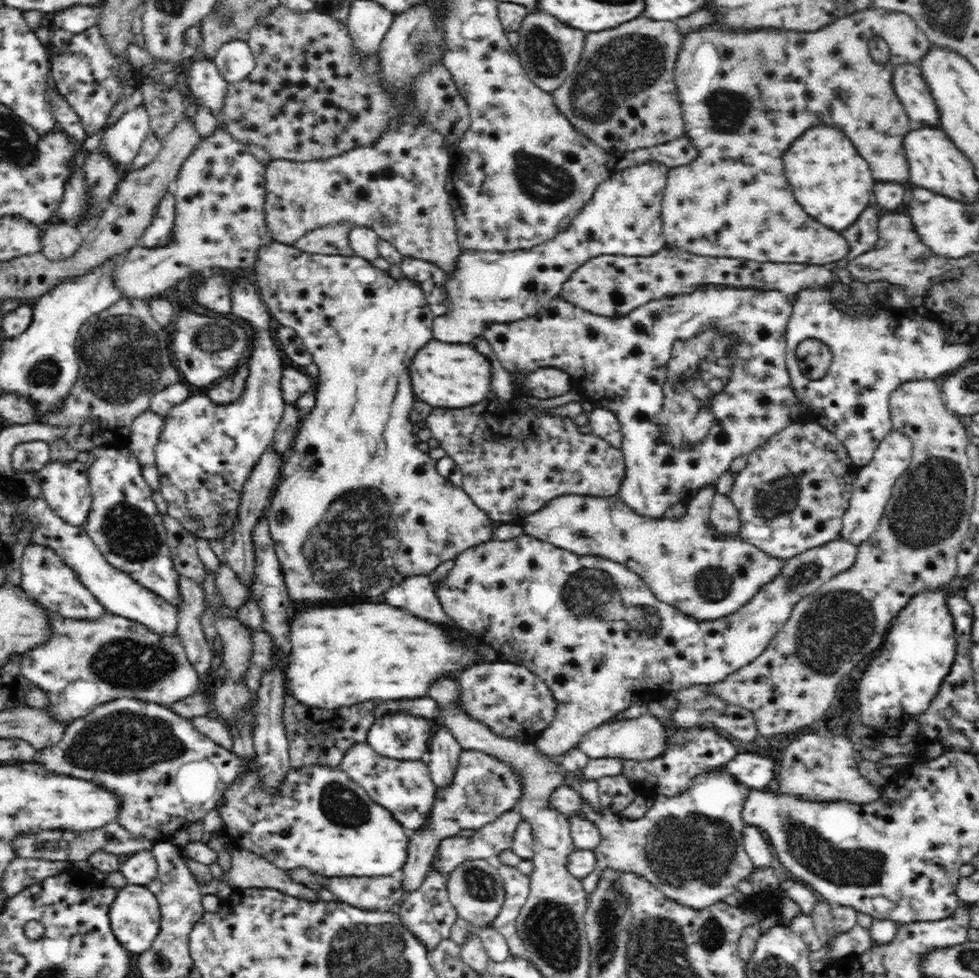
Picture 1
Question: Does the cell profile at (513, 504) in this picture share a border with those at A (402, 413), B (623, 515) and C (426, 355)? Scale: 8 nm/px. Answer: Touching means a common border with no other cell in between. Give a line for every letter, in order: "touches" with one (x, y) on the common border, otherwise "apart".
A: touches (480, 507)
B: touches (565, 495)
C: touches (464, 406)

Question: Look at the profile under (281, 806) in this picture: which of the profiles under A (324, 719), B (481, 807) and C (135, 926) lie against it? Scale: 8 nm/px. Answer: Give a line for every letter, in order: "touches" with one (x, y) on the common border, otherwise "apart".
A: touches (314, 763)
B: touches (406, 851)
C: apart

